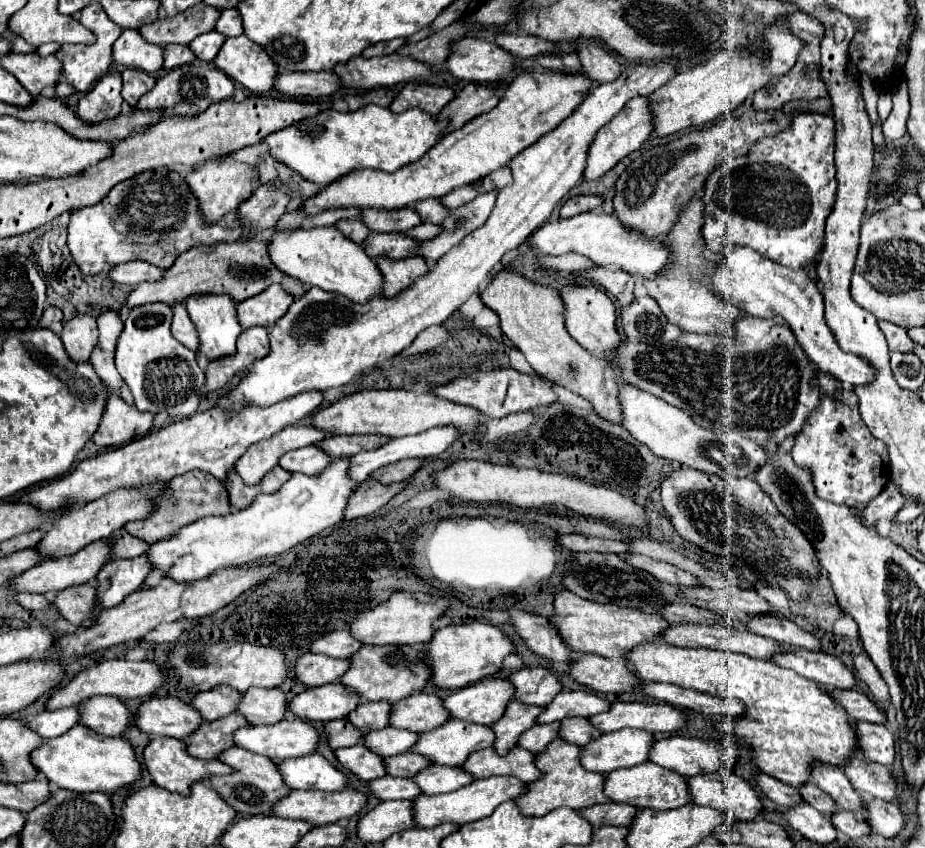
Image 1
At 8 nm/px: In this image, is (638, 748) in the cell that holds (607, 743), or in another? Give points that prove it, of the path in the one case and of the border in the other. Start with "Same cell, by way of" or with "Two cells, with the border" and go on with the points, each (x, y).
Same cell, by way of (614, 739)

